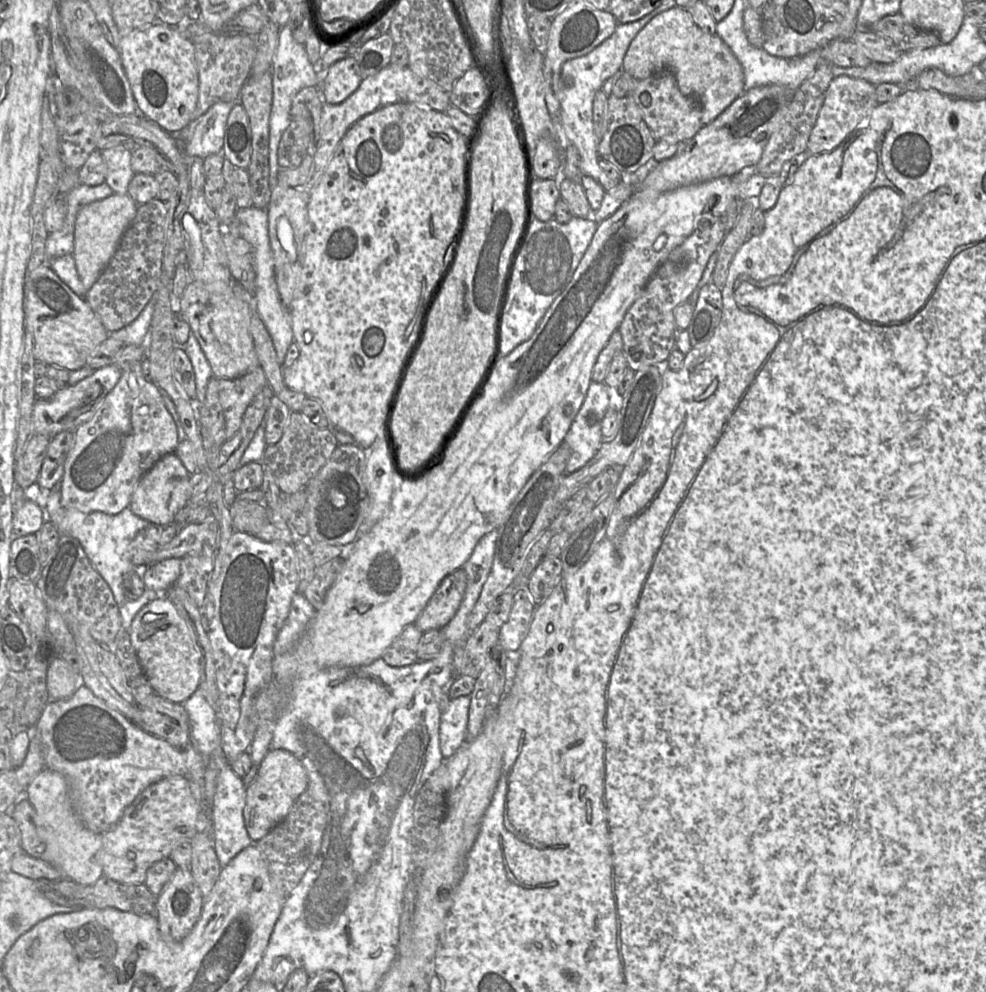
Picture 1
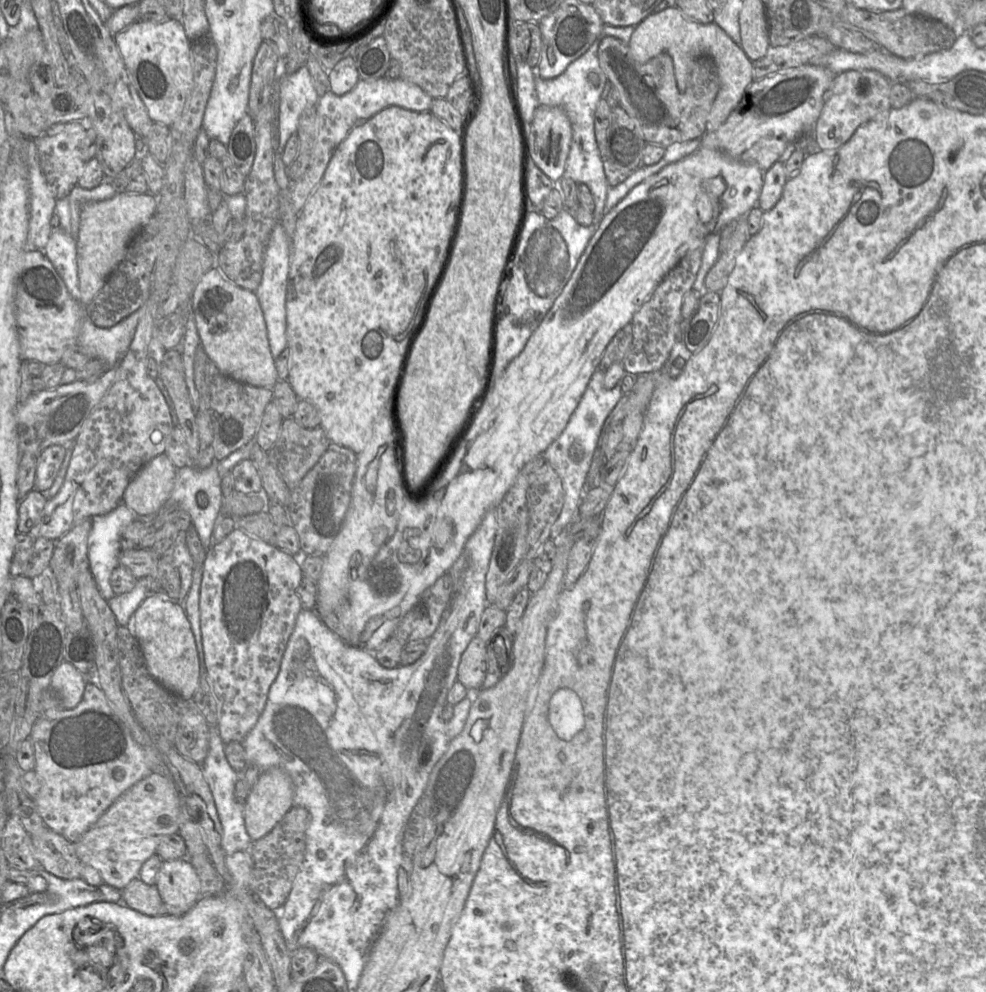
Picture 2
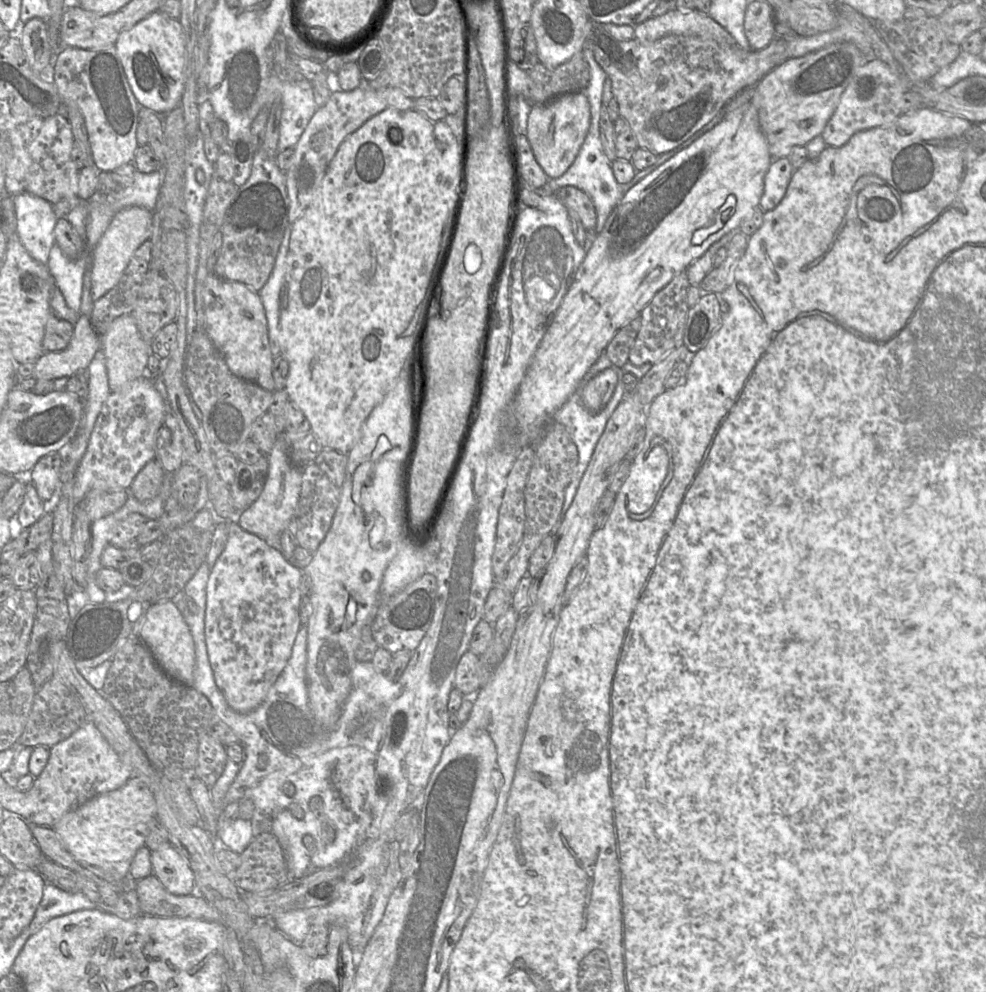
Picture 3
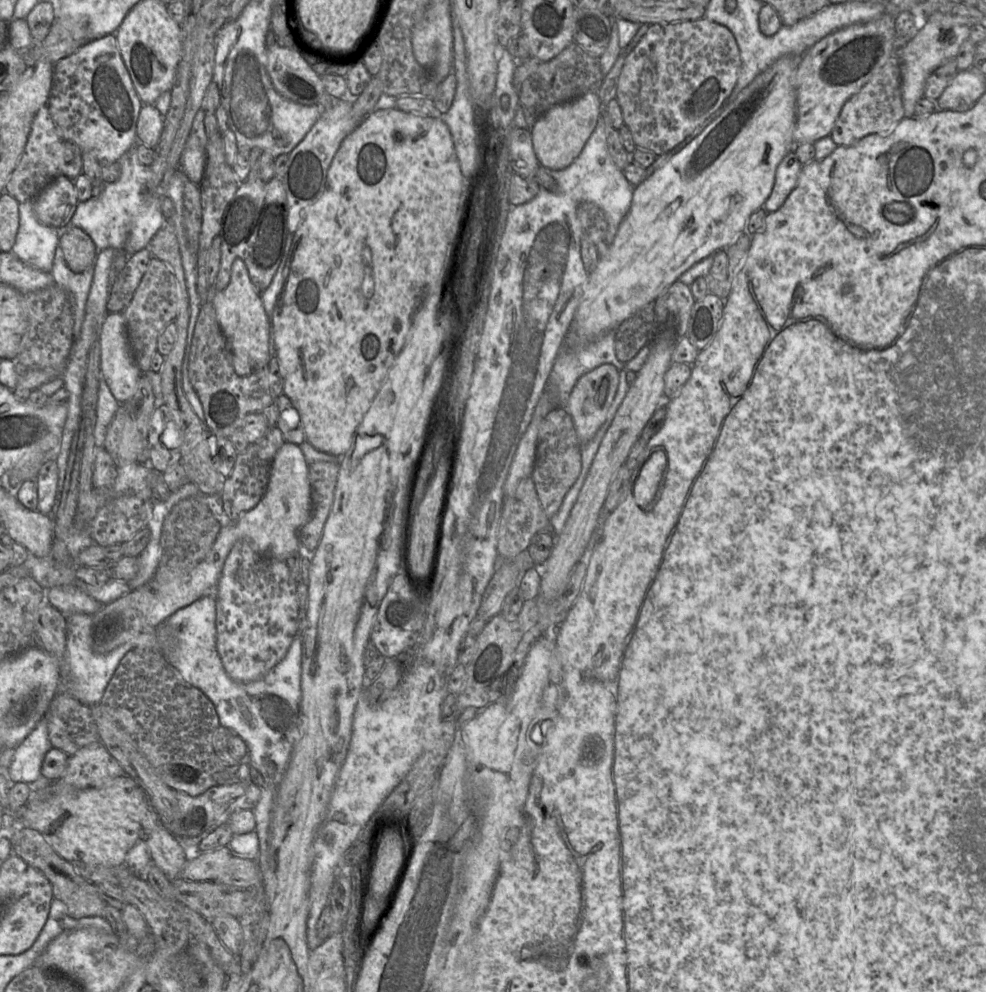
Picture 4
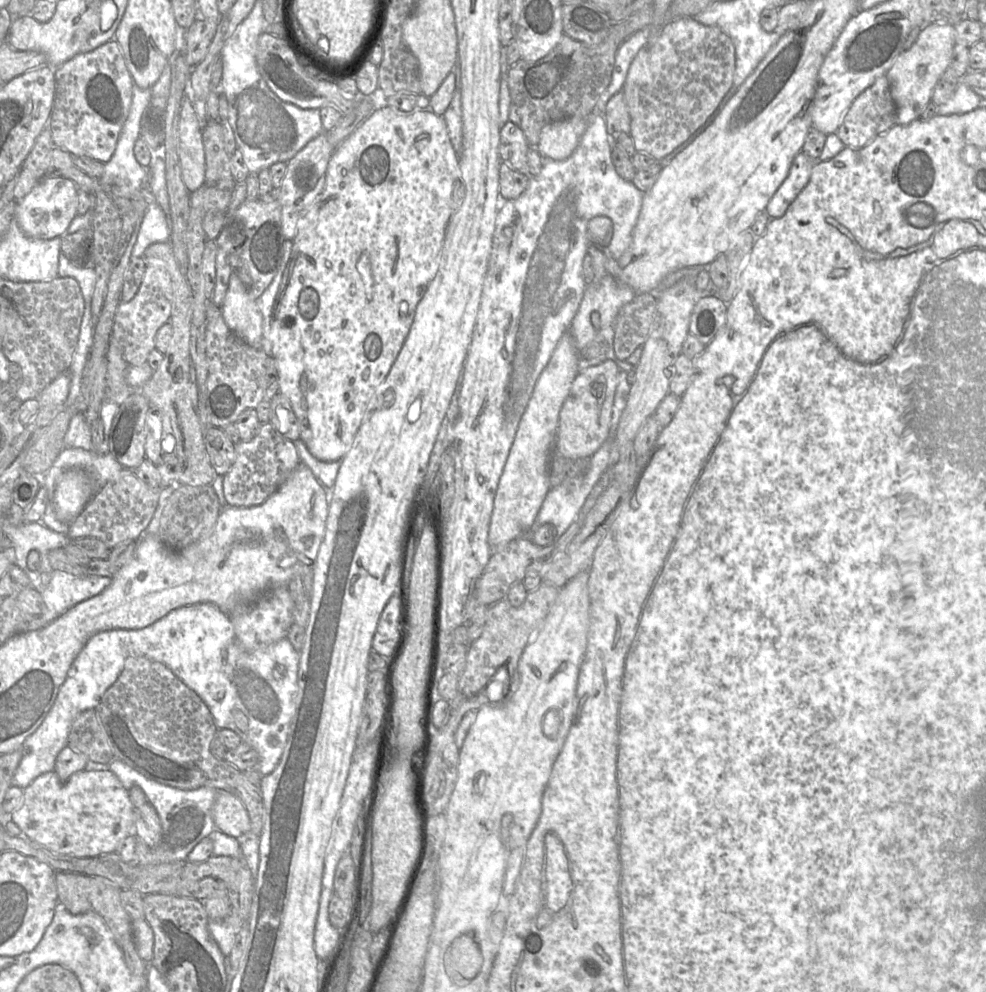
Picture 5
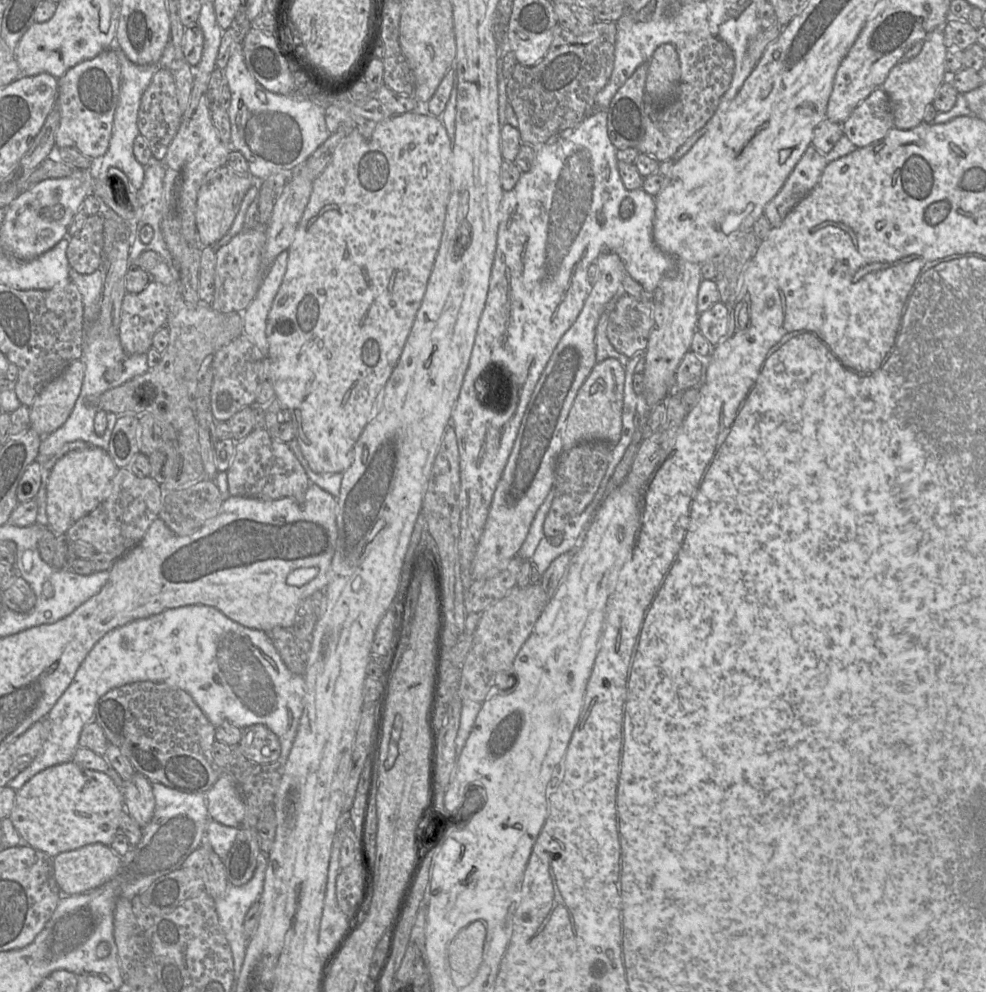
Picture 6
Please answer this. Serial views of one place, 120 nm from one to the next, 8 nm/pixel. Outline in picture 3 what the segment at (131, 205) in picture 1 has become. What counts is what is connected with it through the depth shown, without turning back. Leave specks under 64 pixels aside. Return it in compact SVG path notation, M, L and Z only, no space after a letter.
M131 206L114 214L108 228L105 230L91 256L91 297L95 302L120 280L131 257L137 248L151 238L153 232L153 212Z

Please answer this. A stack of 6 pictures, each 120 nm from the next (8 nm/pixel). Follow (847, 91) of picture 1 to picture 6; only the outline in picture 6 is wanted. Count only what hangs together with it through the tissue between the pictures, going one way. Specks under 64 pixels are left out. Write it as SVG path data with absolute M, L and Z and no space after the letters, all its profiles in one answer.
M876 88L841 125L843 135L857 148L883 139L894 127L890 99L883 88Z

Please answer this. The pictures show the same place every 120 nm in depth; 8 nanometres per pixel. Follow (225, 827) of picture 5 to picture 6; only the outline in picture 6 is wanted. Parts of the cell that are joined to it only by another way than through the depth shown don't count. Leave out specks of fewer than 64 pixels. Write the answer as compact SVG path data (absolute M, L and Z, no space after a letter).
M224 772L206 793L209 818L230 827L239 827L245 817L245 805L234 779Z

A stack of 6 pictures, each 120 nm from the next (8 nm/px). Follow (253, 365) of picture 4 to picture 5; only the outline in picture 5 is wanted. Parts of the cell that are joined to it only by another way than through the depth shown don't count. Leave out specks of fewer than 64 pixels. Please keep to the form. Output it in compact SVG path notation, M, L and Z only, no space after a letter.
M232 273L228 290L220 306L226 325L245 343L261 348L263 318L256 299L249 297L240 278Z

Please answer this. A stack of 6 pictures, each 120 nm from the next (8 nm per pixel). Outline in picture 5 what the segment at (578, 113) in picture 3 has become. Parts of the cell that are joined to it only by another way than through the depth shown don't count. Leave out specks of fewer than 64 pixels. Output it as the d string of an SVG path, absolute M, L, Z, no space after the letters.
M571 118L546 125L536 149L544 159L562 161L571 156L589 124L589 118Z

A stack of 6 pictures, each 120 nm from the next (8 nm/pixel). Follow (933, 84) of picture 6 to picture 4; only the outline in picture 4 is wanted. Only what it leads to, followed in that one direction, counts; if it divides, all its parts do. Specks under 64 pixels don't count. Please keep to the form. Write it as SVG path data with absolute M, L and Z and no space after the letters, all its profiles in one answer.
M934 14L922 22L922 28L900 51L901 93L905 117L915 116L915 104L924 97L928 76L946 61L955 58L961 44L969 35L969 26L957 23L952 16L946 14Z

